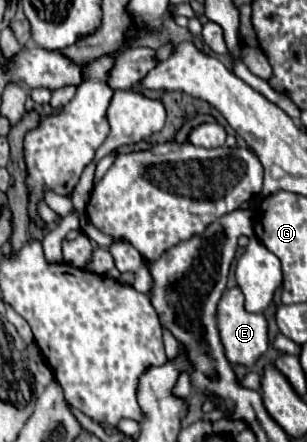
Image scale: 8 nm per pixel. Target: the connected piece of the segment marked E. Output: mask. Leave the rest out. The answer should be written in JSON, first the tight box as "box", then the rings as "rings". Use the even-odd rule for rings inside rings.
{"box":[217,287,269,367],"rings":[[[231,287],[221,295],[221,301],[217,305],[217,323],[221,341],[225,347],[225,355],[231,361],[231,365],[247,365],[251,367],[269,347],[267,339],[267,321],[261,313],[249,313],[243,307],[243,293],[239,287]]]}

